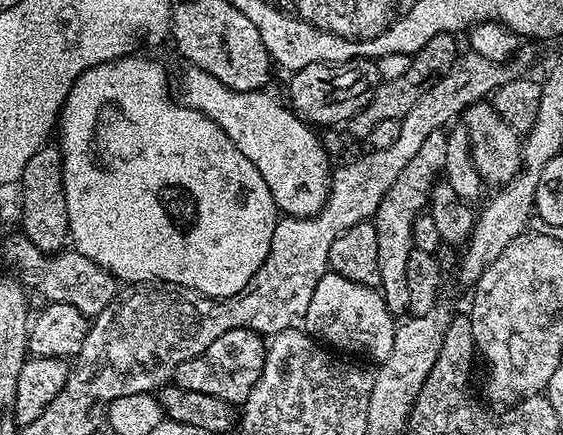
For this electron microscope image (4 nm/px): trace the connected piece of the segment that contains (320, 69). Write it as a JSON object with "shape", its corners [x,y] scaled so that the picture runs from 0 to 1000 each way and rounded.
{"shape":[[[663,133],[600,138],[595,147],[547,147],[526,159],[513,184],[513,230],[519,255],[551,287],[611,287],[666,216],[679,179]]]}

